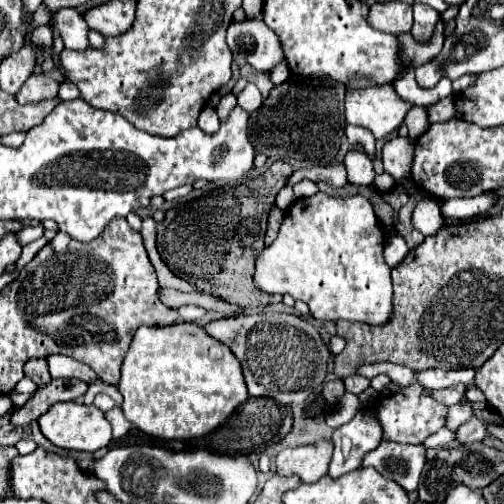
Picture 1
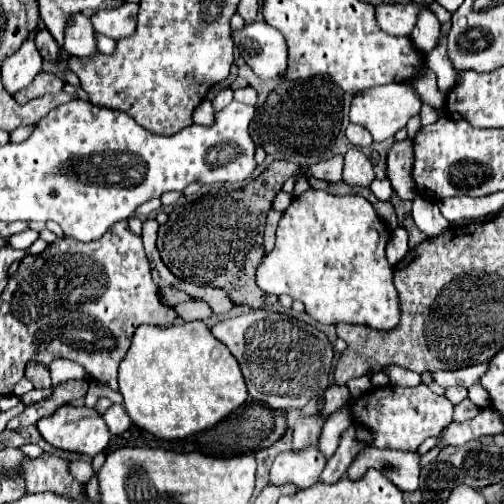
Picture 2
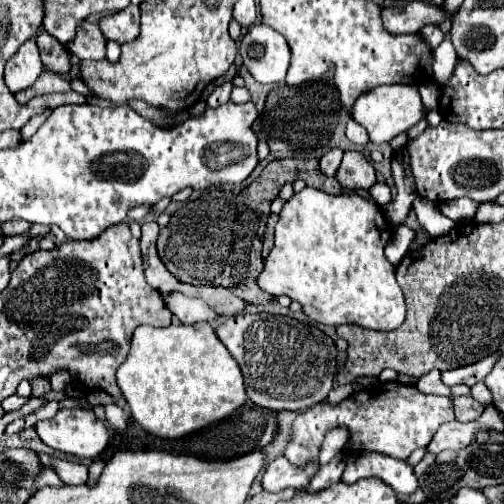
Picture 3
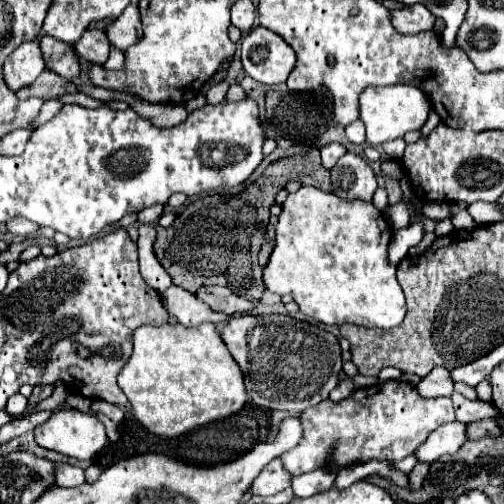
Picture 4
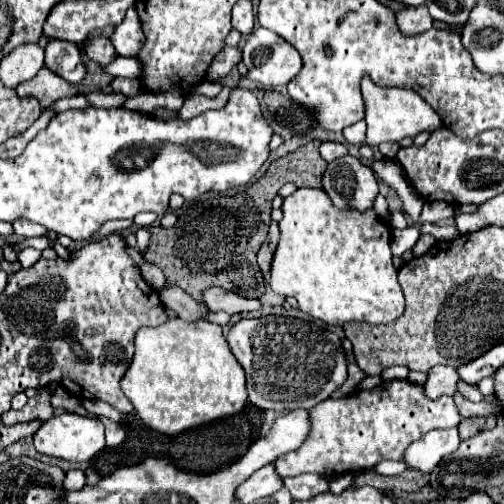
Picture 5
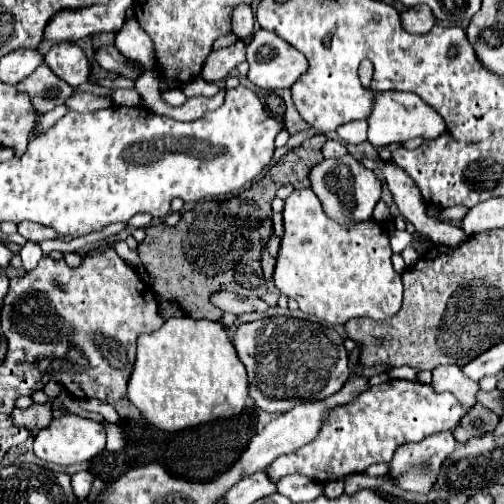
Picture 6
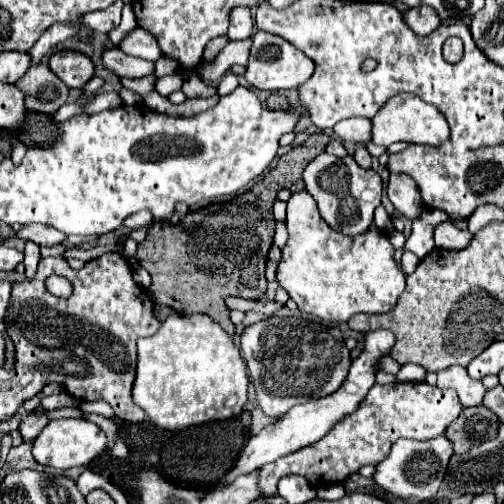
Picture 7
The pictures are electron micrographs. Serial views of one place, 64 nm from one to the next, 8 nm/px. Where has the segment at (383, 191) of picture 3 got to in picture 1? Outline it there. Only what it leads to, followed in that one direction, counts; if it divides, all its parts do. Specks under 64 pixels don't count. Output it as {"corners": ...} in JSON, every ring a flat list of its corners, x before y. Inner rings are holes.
{"corners":[[380,174,380,176,376,176,374,178,374,190,380,194,380,196,384,196,384,194,388,194,388,192,392,192,394,190,394,180,392,180,392,176,390,174]]}

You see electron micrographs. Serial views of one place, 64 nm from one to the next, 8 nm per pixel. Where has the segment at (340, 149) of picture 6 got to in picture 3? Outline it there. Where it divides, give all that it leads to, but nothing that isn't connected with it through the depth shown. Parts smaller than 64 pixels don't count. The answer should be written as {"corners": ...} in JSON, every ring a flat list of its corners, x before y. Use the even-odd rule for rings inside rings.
{"corners":[[332,148,326,156,322,156,322,160,320,160,320,170,322,170,326,176,334,176,336,170,338,170,338,164,340,164,340,160,342,160,342,154,344,154,344,150]]}

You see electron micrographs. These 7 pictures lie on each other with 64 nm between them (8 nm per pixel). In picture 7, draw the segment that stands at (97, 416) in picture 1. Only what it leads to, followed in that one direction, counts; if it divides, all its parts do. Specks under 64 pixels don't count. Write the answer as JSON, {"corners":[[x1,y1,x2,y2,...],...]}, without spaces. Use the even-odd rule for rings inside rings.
{"corners":[[62,418,62,420,50,420,42,428,38,438,34,440,32,454,36,462,42,466,68,470,74,466,88,466,94,458,98,458,104,452,104,448,106,448,106,436,96,424,84,418]]}

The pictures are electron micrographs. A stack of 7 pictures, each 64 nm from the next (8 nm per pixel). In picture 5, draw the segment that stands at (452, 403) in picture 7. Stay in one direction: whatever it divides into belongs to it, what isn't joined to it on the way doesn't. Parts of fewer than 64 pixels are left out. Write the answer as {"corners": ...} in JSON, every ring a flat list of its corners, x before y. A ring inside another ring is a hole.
{"corners":[[388,380,372,390,356,390,350,396,340,398,340,400,328,398,328,400,316,404,316,408,312,408,310,412,312,412,312,430,310,430,308,440,298,450,288,452,274,462,276,472,282,478,298,476,298,474,306,474,306,472,332,478,332,476,338,476,344,472,370,470,372,466,376,466,382,460,400,460,404,450,412,442,420,440,426,432,436,430,436,428,454,428,462,420,458,406,454,402,454,396,440,396,436,400,430,400,428,396,424,396,422,386,416,386,408,380]]}

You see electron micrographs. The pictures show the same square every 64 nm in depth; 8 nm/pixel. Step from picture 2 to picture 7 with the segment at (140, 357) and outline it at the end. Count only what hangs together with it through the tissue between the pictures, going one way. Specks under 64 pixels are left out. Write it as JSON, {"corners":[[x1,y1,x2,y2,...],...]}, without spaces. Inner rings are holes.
{"corners":[[208,314,168,316,158,332,138,340,134,402,164,430,239,416,248,400,247,366,232,338]]}

